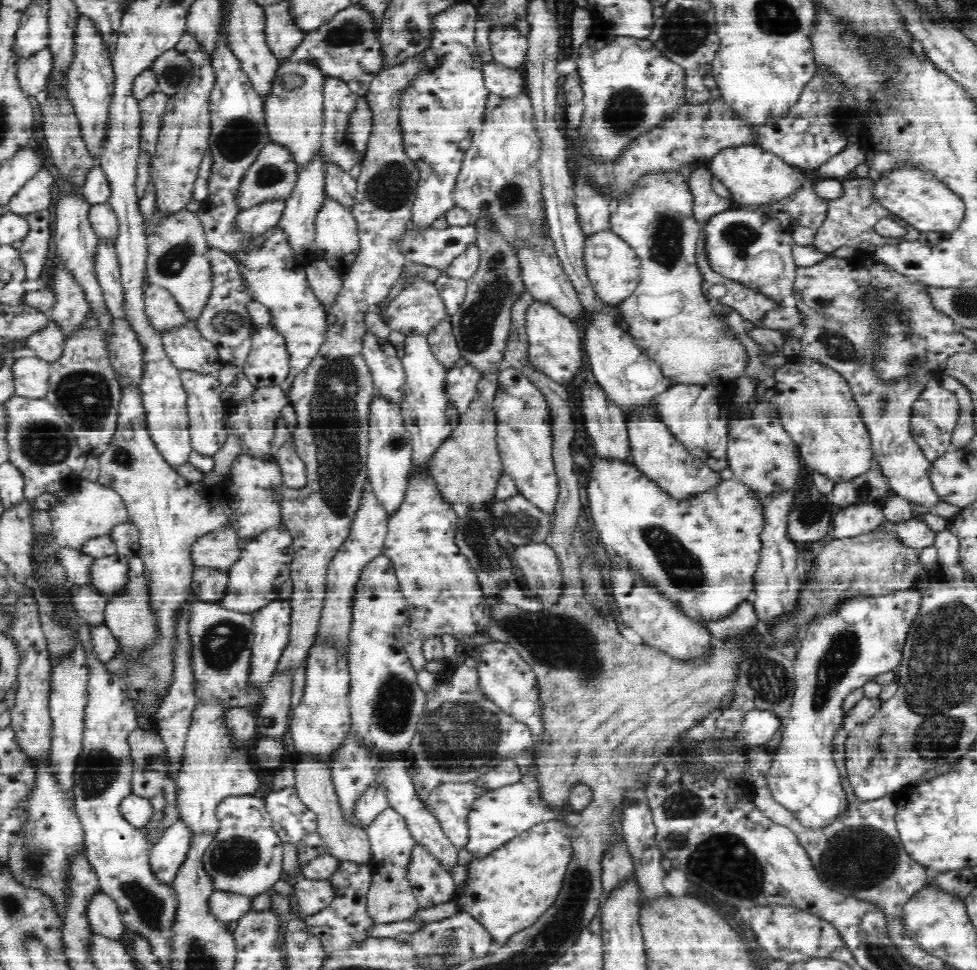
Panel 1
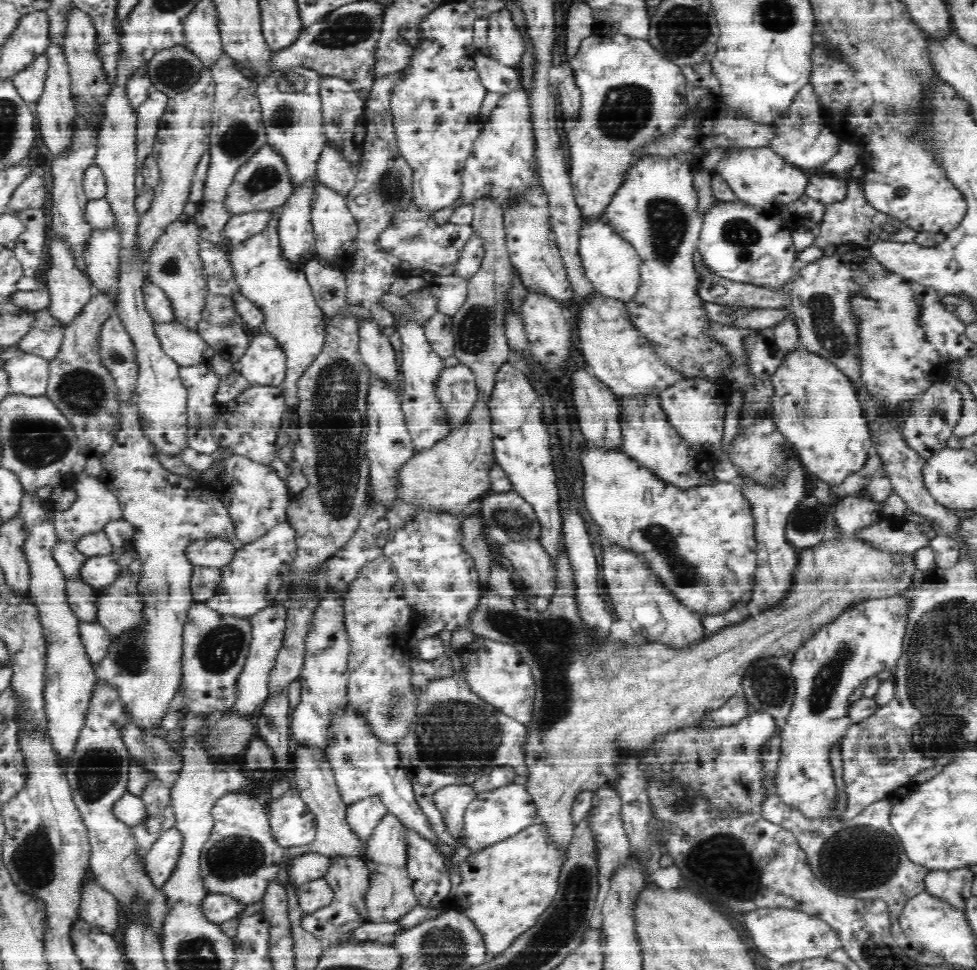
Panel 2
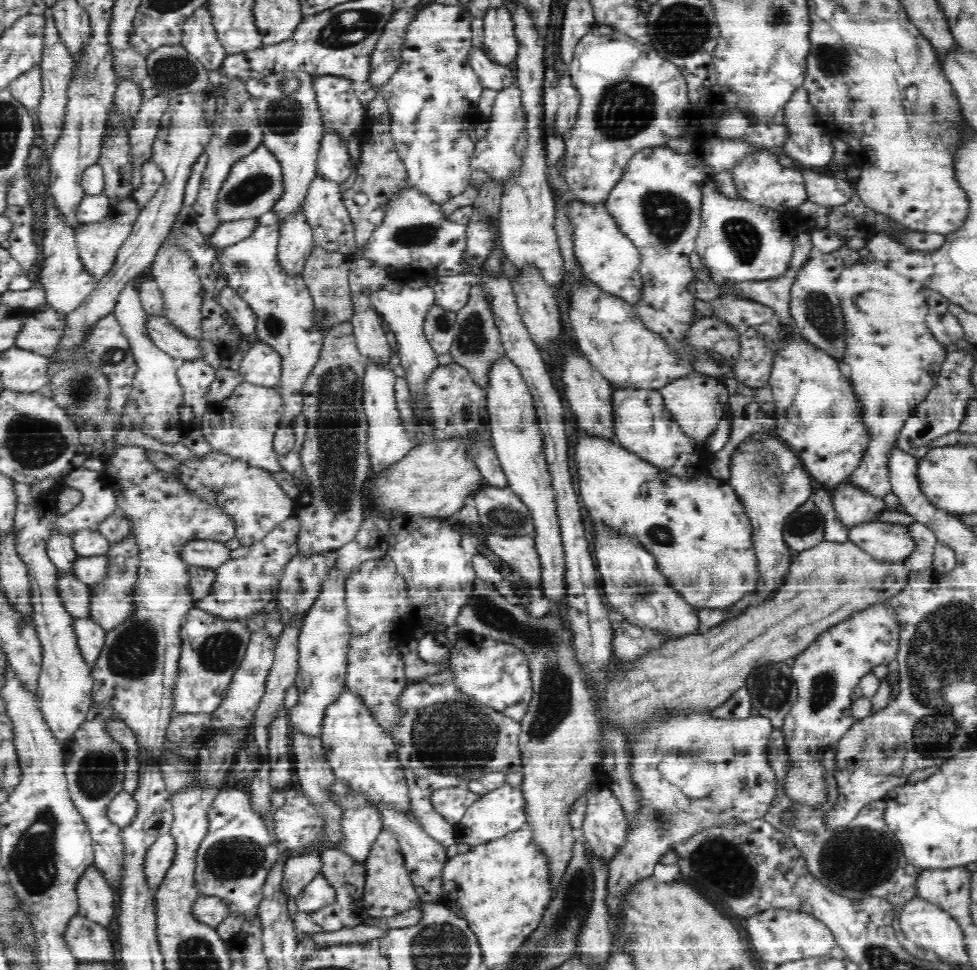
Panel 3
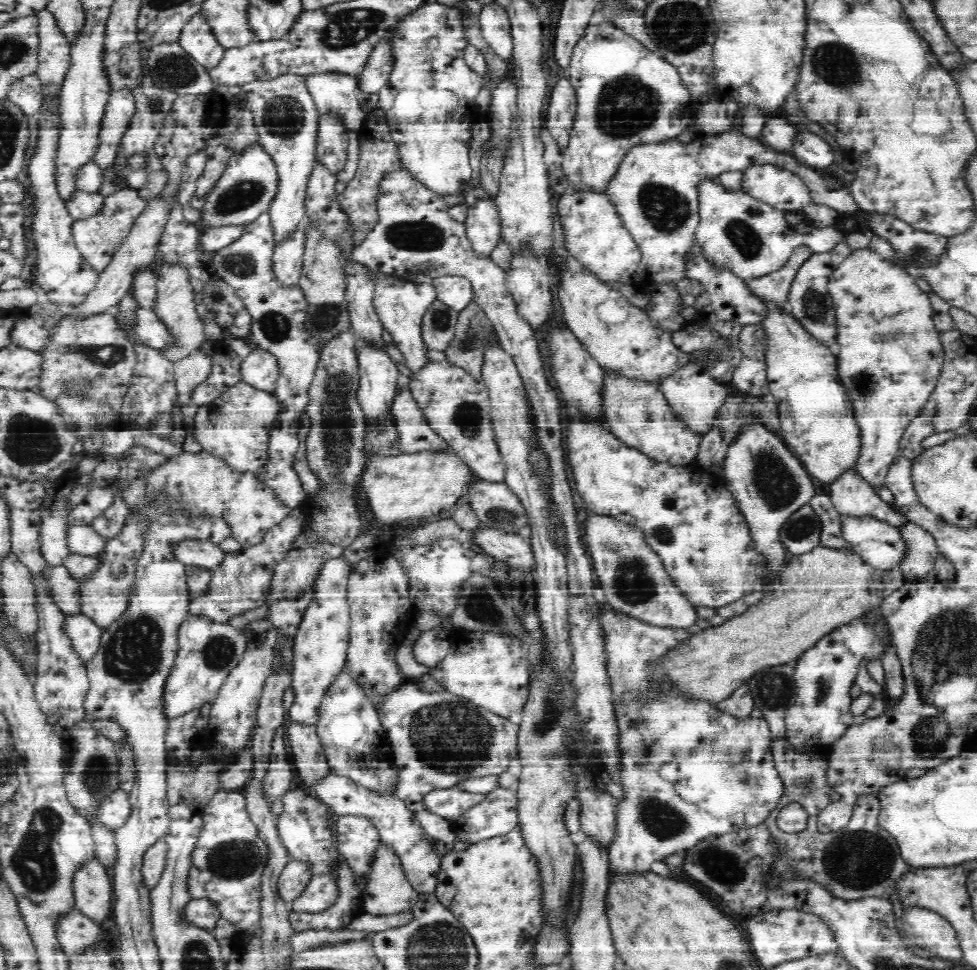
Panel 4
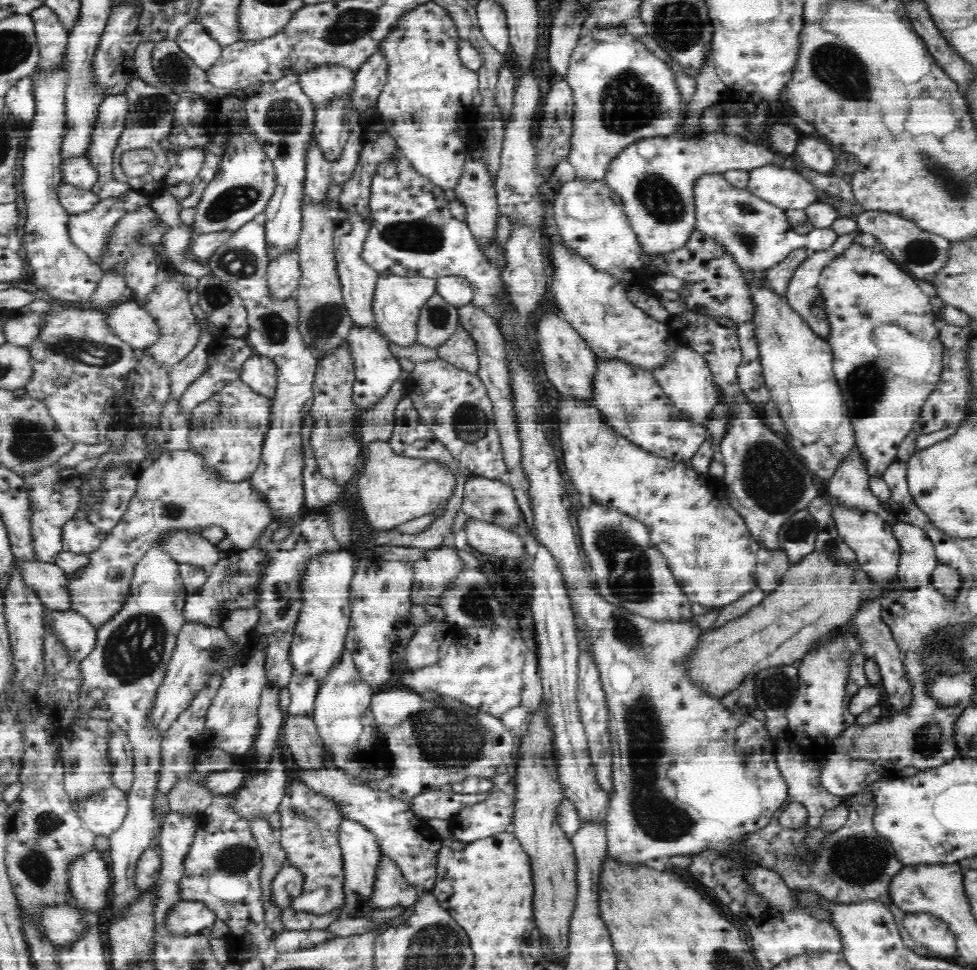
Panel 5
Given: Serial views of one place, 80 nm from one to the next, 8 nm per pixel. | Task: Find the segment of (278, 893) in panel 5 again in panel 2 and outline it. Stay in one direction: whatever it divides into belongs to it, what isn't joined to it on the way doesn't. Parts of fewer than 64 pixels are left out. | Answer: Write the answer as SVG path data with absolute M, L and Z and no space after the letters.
M312 852L295 857L289 869L289 883L298 888L306 882L323 878L330 870L330 866L332 866L330 857L320 853Z

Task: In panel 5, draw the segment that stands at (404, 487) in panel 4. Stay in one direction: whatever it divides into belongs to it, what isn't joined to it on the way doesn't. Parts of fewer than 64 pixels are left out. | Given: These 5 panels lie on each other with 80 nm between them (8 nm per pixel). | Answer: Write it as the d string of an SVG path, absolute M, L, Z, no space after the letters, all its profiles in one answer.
M372 442L367 449L369 453L366 458L366 466L362 470L362 476L357 480L356 488L360 507L372 530L392 530L395 526L408 522L412 518L432 514L434 510L446 505L458 486L458 478L454 474L455 463L442 463L429 458L405 457L396 454L391 446L385 442Z

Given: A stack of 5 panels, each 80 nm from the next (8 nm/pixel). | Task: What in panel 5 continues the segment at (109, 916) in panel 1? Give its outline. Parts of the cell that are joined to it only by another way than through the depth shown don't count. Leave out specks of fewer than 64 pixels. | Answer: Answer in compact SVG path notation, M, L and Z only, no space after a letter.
M92 848L86 856L68 868L73 904L80 910L97 914L108 905L109 860Z

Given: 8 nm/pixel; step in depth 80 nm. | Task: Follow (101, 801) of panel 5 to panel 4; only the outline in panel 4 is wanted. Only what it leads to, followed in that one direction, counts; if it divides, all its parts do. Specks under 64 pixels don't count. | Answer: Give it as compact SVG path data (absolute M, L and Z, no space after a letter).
M118 789L108 800L100 804L98 812L94 814L95 824L105 824L116 830L126 824L132 814L131 798L125 790Z

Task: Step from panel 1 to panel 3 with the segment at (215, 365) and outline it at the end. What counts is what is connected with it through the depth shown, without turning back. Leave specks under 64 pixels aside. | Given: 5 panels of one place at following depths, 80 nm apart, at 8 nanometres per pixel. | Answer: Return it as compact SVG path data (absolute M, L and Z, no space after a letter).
M148 316L147 331L155 346L179 363L204 359L202 339L188 336L166 317Z

